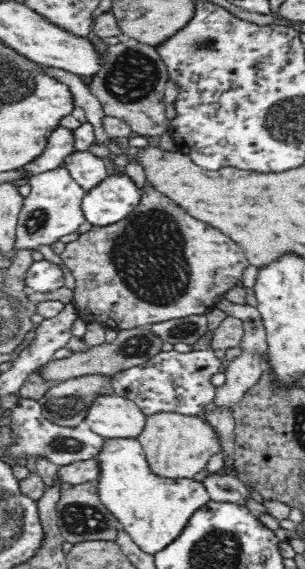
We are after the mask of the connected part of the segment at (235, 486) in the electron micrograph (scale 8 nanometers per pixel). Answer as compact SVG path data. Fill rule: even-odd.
M209 472L202 481L213 501L235 502L245 504L249 497L244 483L236 476Z

